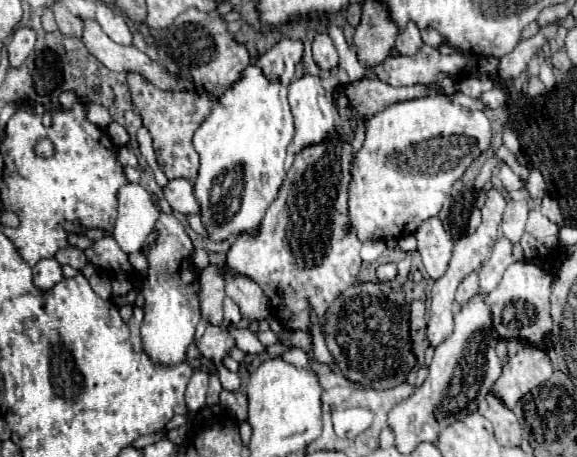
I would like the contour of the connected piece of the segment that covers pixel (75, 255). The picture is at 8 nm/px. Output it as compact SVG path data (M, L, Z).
M71 246L61 248L61 250L55 254L55 260L57 260L59 264L69 264L69 266L73 266L73 268L77 268L77 270L81 270L81 268L87 264L83 250L71 248Z

